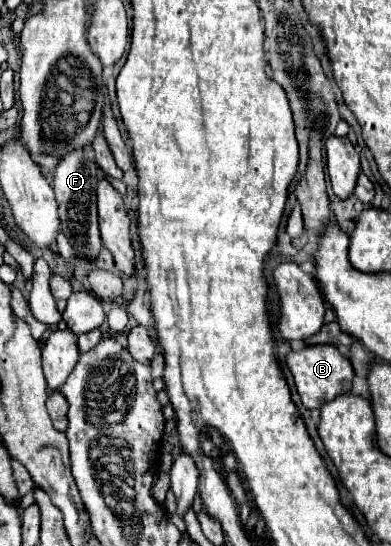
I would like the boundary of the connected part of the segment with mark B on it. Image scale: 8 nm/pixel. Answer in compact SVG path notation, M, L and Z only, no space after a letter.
M309 345L309 347L303 347L301 351L291 351L285 357L285 361L287 361L287 367L293 373L295 387L297 387L297 393L301 397L301 403L307 409L319 409L323 403L333 401L337 395L351 391L351 381L355 377L353 365L333 345Z

